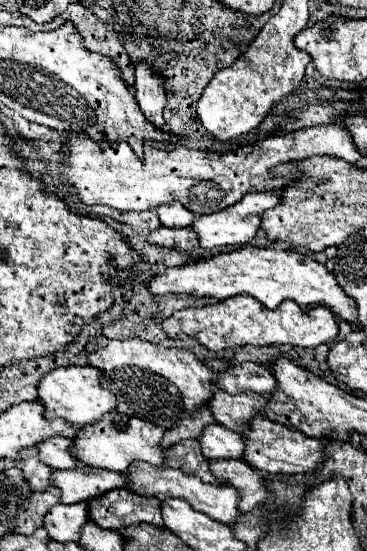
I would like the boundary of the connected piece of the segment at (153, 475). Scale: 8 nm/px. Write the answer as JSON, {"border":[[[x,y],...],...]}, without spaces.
{"border":[[[137,464],[137,472],[129,472],[129,486],[133,492],[143,492],[145,496],[157,496],[159,500],[169,498],[181,498],[191,504],[193,510],[209,514],[213,520],[219,520],[223,524],[237,524],[237,520],[243,516],[239,510],[239,492],[233,486],[213,486],[203,484],[197,480],[197,476],[189,476],[185,472],[177,472],[173,468],[165,468],[165,472],[157,472],[157,468],[149,468],[149,464]]]}

